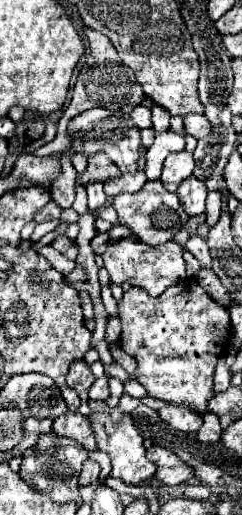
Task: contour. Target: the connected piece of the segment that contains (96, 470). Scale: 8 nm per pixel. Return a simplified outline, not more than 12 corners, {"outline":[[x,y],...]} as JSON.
{"outline":[[87,459],[83,463],[79,485],[99,481],[99,463]]}

